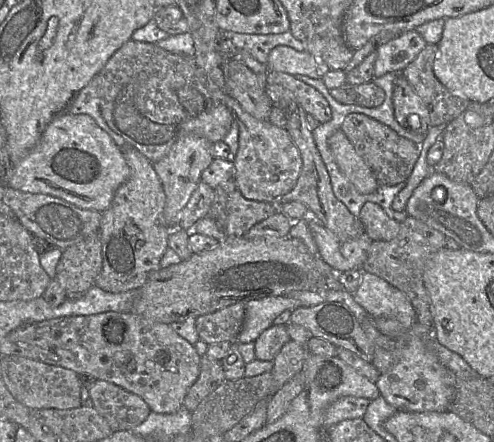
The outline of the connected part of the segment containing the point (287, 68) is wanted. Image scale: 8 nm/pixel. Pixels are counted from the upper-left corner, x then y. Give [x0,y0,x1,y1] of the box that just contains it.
[268,46,330,78]

